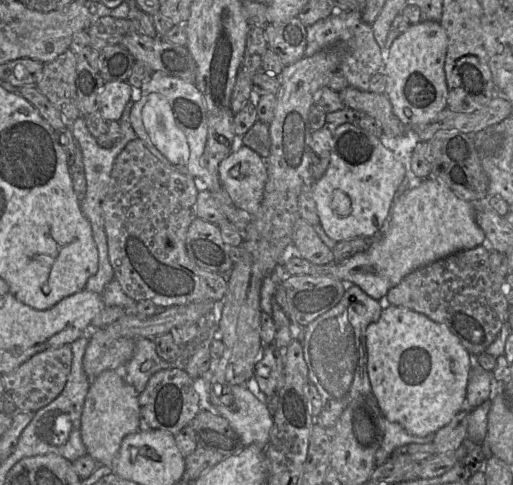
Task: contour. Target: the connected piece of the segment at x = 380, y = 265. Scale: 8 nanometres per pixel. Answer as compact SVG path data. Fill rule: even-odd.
M423 178L417 188L394 200L389 216L369 248L341 262L316 265L302 257L281 262L287 275L326 276L352 283L379 300L411 272L463 250L483 244L485 233L475 220L474 203L458 198L441 181Z

